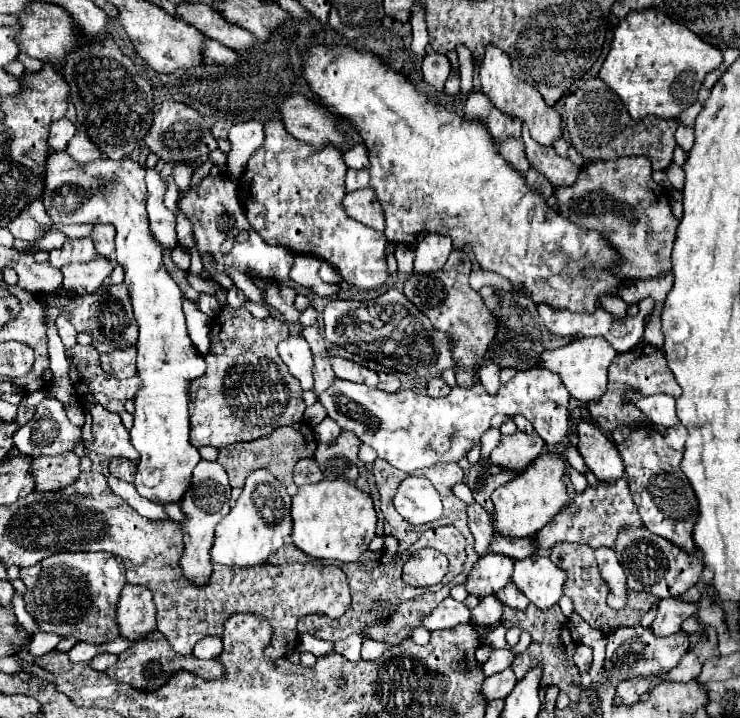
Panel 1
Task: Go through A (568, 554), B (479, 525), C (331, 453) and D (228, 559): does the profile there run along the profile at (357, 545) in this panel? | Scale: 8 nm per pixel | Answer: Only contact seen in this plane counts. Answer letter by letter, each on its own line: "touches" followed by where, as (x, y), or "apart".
A: apart
B: apart
C: touches (339, 479)
D: touches (291, 519)

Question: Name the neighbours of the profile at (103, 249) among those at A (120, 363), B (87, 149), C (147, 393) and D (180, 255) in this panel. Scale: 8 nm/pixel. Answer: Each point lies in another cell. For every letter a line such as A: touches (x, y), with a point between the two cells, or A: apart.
A: apart
B: apart
C: touches (114, 240)
D: apart

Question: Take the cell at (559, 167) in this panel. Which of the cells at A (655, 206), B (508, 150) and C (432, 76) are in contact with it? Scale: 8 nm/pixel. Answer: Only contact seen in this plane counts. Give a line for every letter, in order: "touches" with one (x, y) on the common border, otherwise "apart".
A: touches (573, 184)
B: touches (525, 152)
C: apart

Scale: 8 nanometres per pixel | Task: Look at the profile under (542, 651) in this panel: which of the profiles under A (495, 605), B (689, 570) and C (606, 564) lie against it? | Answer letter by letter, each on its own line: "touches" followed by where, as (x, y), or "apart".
A: touches (501, 614)
B: apart
C: apart

